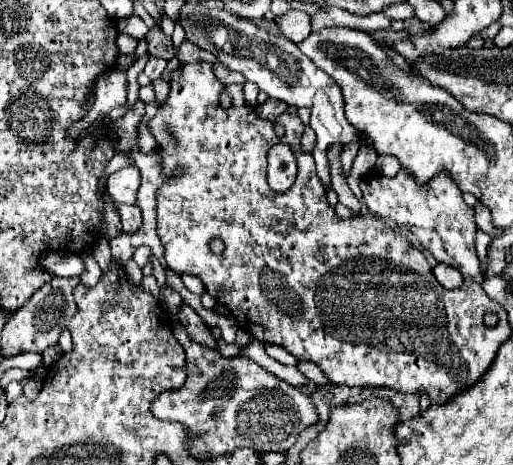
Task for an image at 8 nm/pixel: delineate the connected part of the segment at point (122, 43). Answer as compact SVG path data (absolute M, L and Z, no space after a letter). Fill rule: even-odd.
M119 34L119 36L117 36L117 46L122 55L134 53L137 45L138 40L131 38L131 36L125 36L125 34Z

